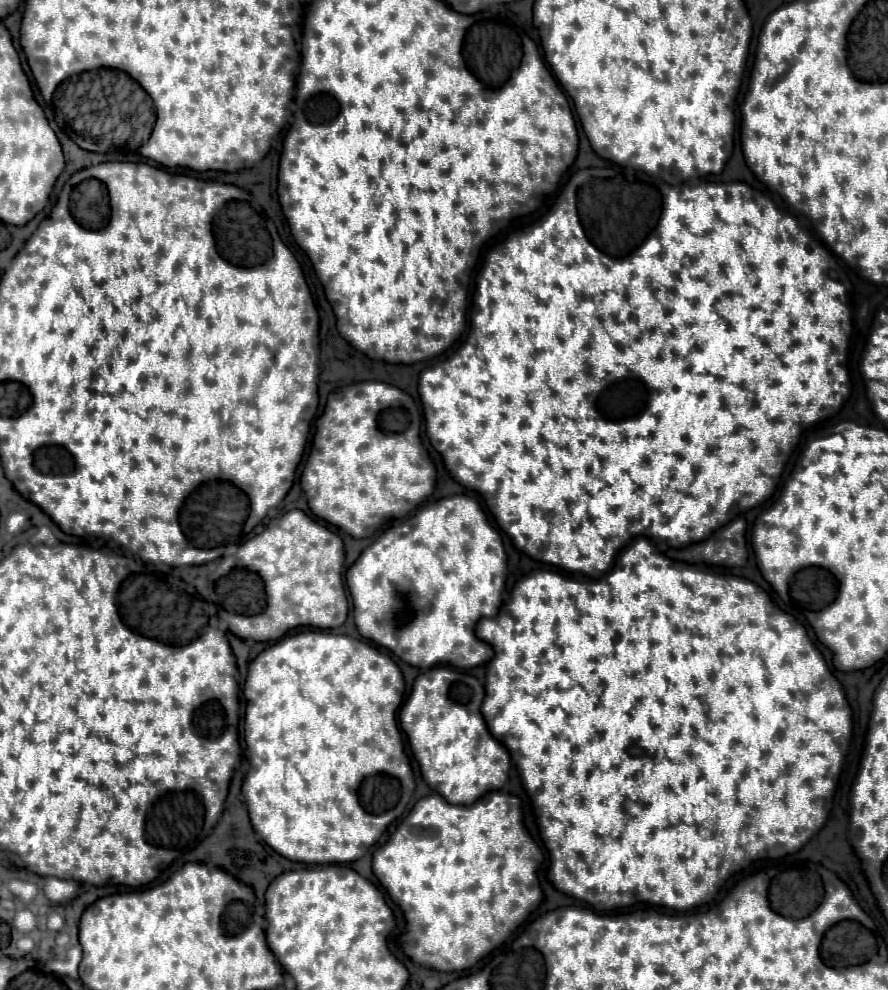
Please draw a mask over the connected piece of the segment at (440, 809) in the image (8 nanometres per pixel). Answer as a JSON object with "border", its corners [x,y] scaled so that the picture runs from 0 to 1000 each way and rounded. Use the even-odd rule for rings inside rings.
{"border":[[[555,799],[551,803],[546,803],[544,807],[539,807],[533,813],[508,813],[503,811],[497,803],[483,803],[470,809],[470,813],[465,815],[465,819],[454,827],[454,831],[447,835],[447,839],[443,841],[443,845],[427,856],[420,862],[420,880],[425,884],[425,888],[429,890],[429,894],[436,898],[436,902],[440,904],[440,908],[454,918],[456,928],[458,928],[458,942],[452,946],[454,951],[454,961],[472,975],[483,975],[492,981],[524,981],[530,979],[539,969],[544,969],[548,963],[553,963],[555,959],[560,959],[611,910],[611,900],[609,894],[605,894],[605,880],[607,874],[611,870],[611,862],[607,858],[607,854],[600,849],[600,845],[596,843],[596,839],[589,833],[589,817],[587,817],[587,807],[575,803],[575,801],[564,801],[564,799]]]}

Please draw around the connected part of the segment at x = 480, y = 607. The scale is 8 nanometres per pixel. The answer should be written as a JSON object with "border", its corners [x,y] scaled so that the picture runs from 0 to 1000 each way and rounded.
{"border":[[[510,500],[510,502],[501,502],[501,504],[494,504],[481,512],[476,512],[470,520],[456,524],[452,530],[445,530],[445,532],[438,532],[436,536],[431,536],[409,559],[407,563],[400,567],[400,571],[391,577],[391,591],[393,591],[393,597],[395,597],[395,603],[398,603],[398,615],[400,615],[400,629],[402,629],[402,635],[409,643],[422,647],[425,652],[438,656],[445,664],[458,668],[461,672],[465,674],[474,674],[474,676],[483,676],[488,672],[494,672],[494,670],[506,670],[510,674],[517,674],[517,676],[530,676],[530,674],[537,674],[542,670],[548,670],[553,664],[555,664],[555,654],[542,645],[537,645],[535,641],[535,631],[542,623],[557,623],[557,619],[562,617],[564,613],[564,599],[566,599],[566,593],[569,593],[569,584],[571,577],[571,563],[569,555],[566,555],[566,546],[564,546],[564,540],[562,536],[553,530],[548,518],[542,514],[542,508],[535,504],[535,502],[528,502],[528,500]]]}

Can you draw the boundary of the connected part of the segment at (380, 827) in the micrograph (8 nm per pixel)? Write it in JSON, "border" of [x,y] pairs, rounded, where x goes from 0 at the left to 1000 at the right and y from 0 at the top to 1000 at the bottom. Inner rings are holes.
{"border":[[[334,637],[330,641],[319,643],[319,647],[301,654],[294,662],[289,662],[283,670],[283,680],[278,682],[278,690],[276,690],[276,706],[278,706],[278,718],[276,718],[276,748],[280,755],[280,771],[283,777],[274,789],[274,803],[278,809],[278,817],[280,817],[280,825],[283,831],[287,835],[287,839],[298,847],[301,854],[305,854],[312,862],[316,862],[319,866],[328,868],[328,870],[339,870],[339,872],[359,872],[359,874],[368,874],[368,872],[395,872],[407,868],[429,845],[429,841],[438,835],[438,831],[443,831],[447,825],[454,823],[461,805],[467,799],[467,787],[465,787],[465,775],[461,765],[456,763],[454,757],[454,746],[452,746],[452,738],[447,734],[447,716],[452,714],[454,708],[454,700],[456,700],[456,688],[454,682],[447,674],[447,670],[438,664],[431,662],[427,656],[422,656],[420,652],[391,643],[391,641],[373,641],[366,637]],[[425,781],[438,781],[443,785],[447,785],[452,789],[452,799],[454,805],[447,813],[447,817],[443,819],[443,823],[436,819],[431,823],[431,809],[427,807],[416,807],[418,815],[413,817],[409,813],[411,807],[404,807],[404,795],[407,791]]]}

